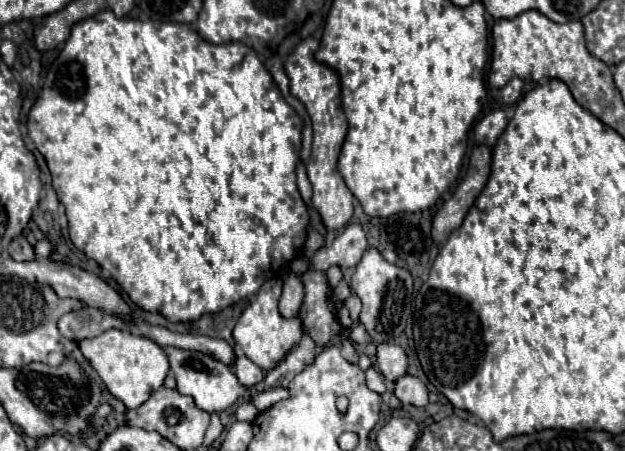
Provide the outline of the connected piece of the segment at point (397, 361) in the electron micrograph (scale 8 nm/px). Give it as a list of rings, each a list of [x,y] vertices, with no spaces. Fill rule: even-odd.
[[[379,343],[377,365],[379,365],[379,371],[385,375],[385,379],[397,381],[401,375],[407,373],[407,355],[395,343]]]

